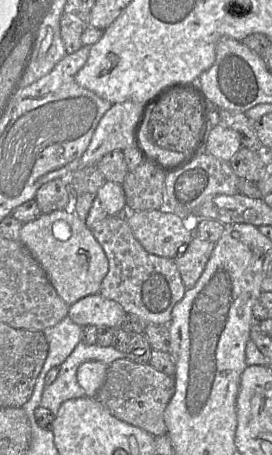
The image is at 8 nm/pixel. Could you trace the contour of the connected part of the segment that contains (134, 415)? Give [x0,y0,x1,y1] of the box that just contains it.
[95,358,174,436]

